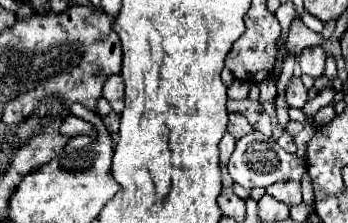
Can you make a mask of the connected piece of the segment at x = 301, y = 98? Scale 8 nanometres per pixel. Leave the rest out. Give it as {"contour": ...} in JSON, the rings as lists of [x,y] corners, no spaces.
{"contour":[[[292,77],[288,91],[286,91],[286,101],[290,107],[298,107],[298,109],[308,101],[308,89],[304,87],[300,77]]]}

